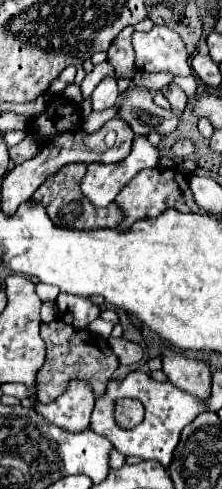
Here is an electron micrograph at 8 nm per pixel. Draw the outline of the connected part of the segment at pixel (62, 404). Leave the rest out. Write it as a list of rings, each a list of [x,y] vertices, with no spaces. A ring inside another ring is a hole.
[[[75,379],[69,384],[67,392],[63,392],[63,396],[59,396],[47,406],[39,404],[35,410],[51,424],[63,430],[83,432],[89,428],[93,404],[95,404],[95,396],[91,392],[91,386],[83,384],[83,380]]]

